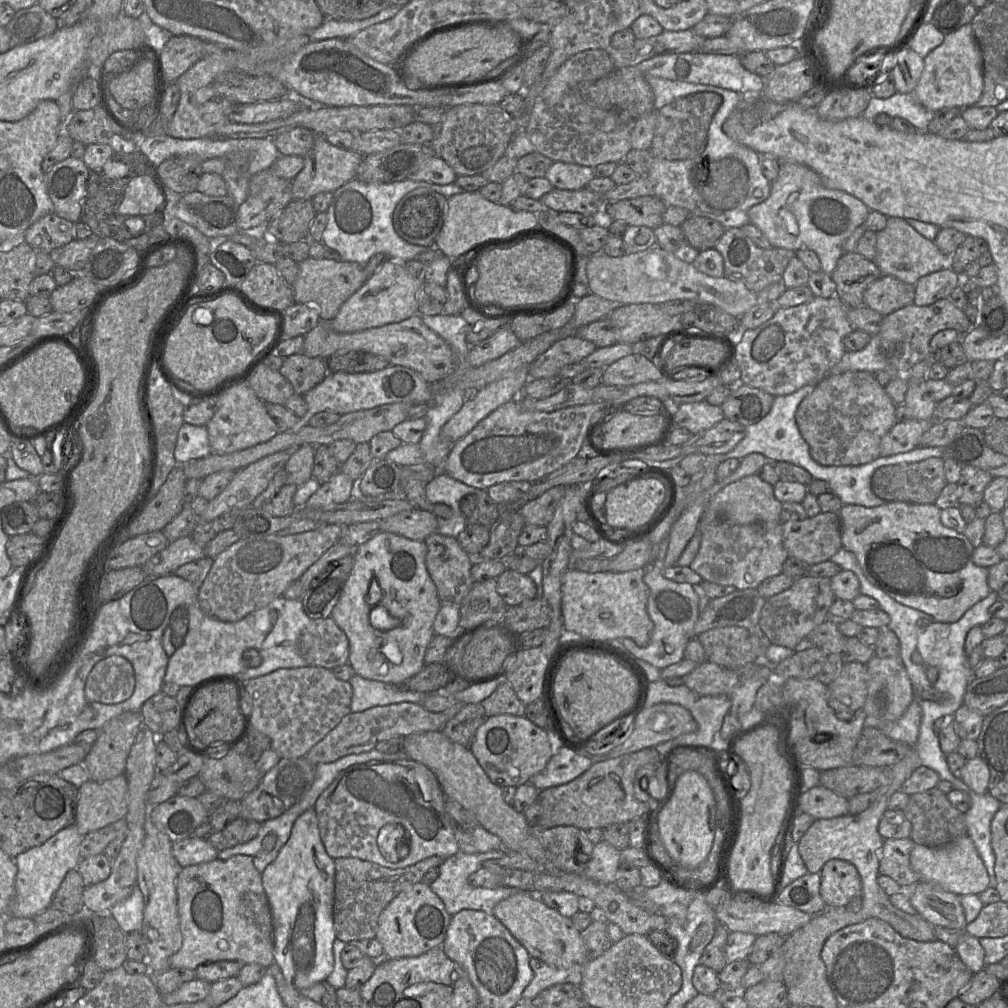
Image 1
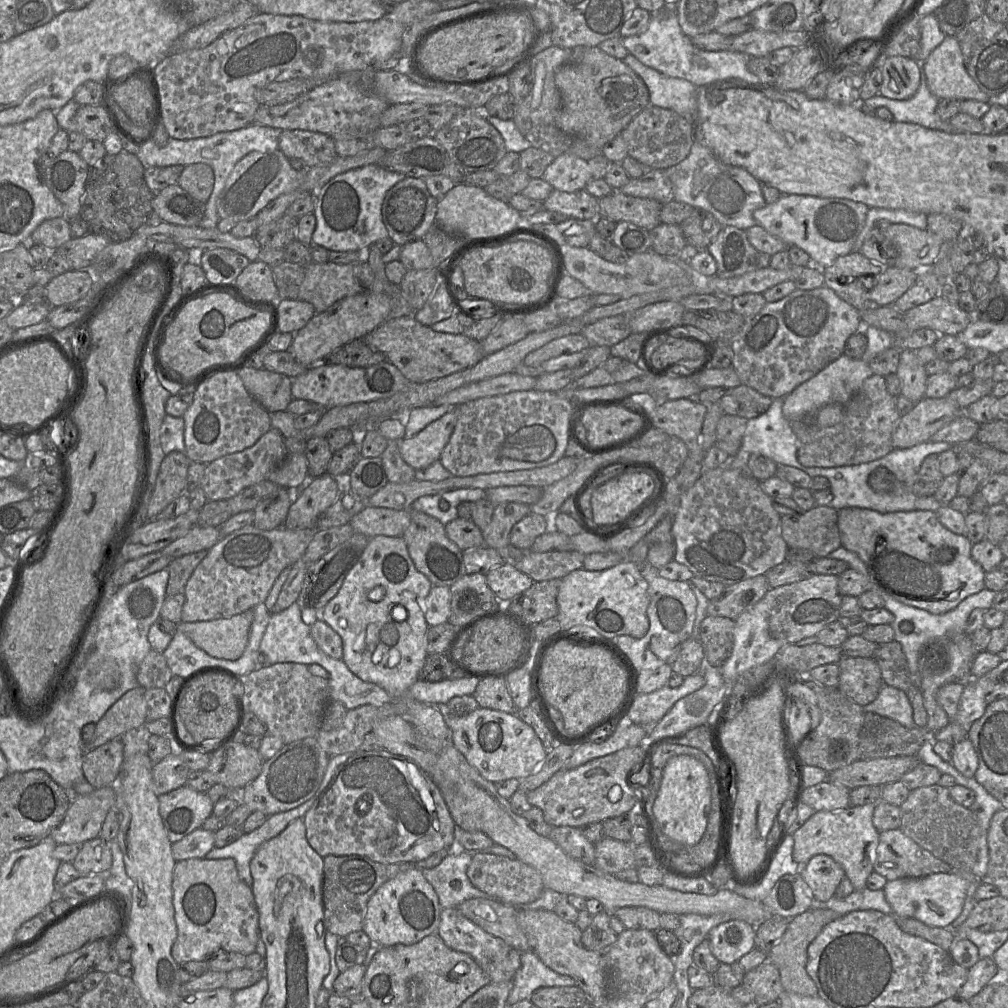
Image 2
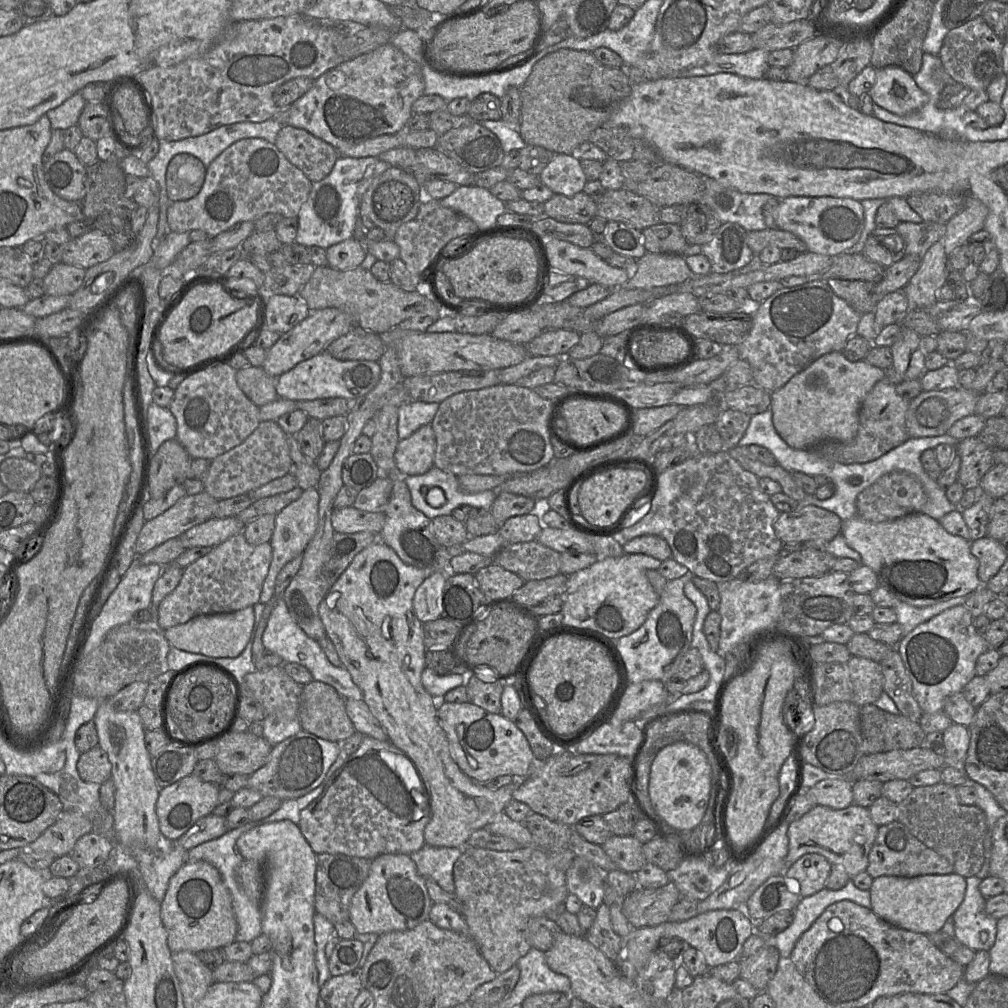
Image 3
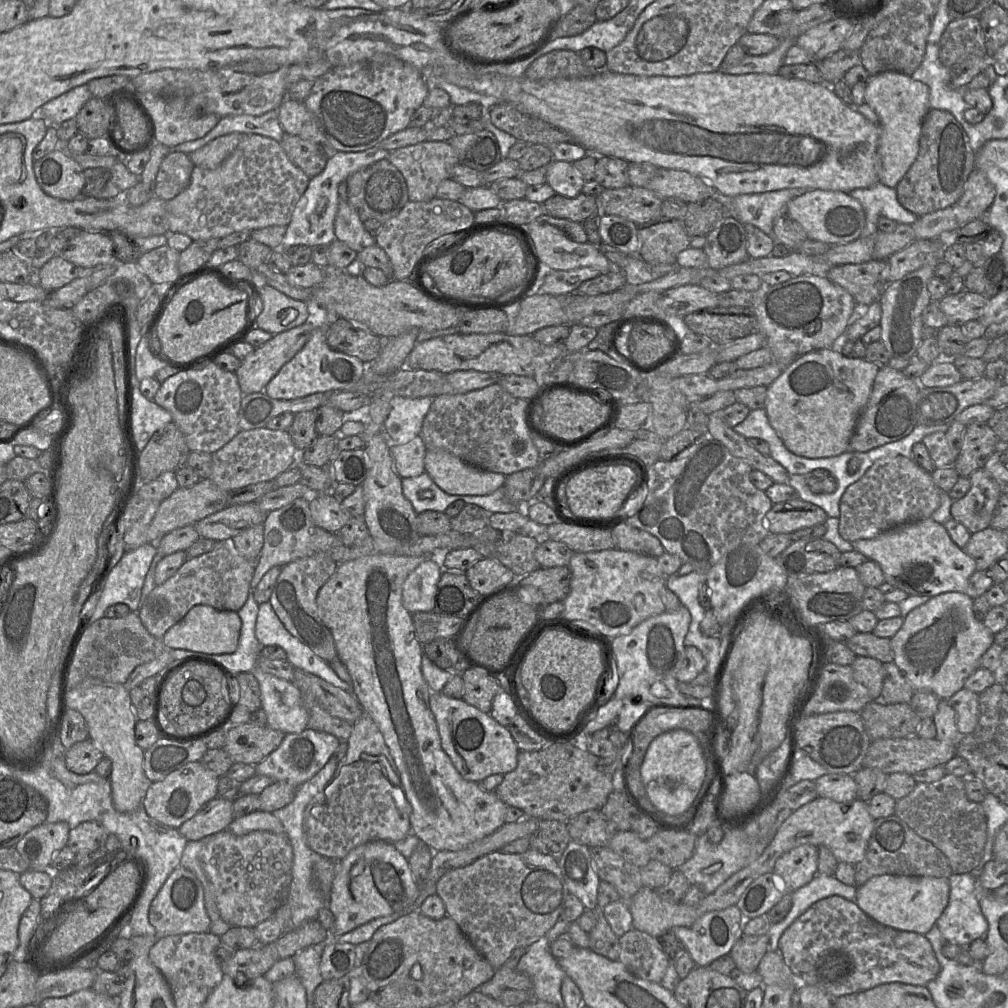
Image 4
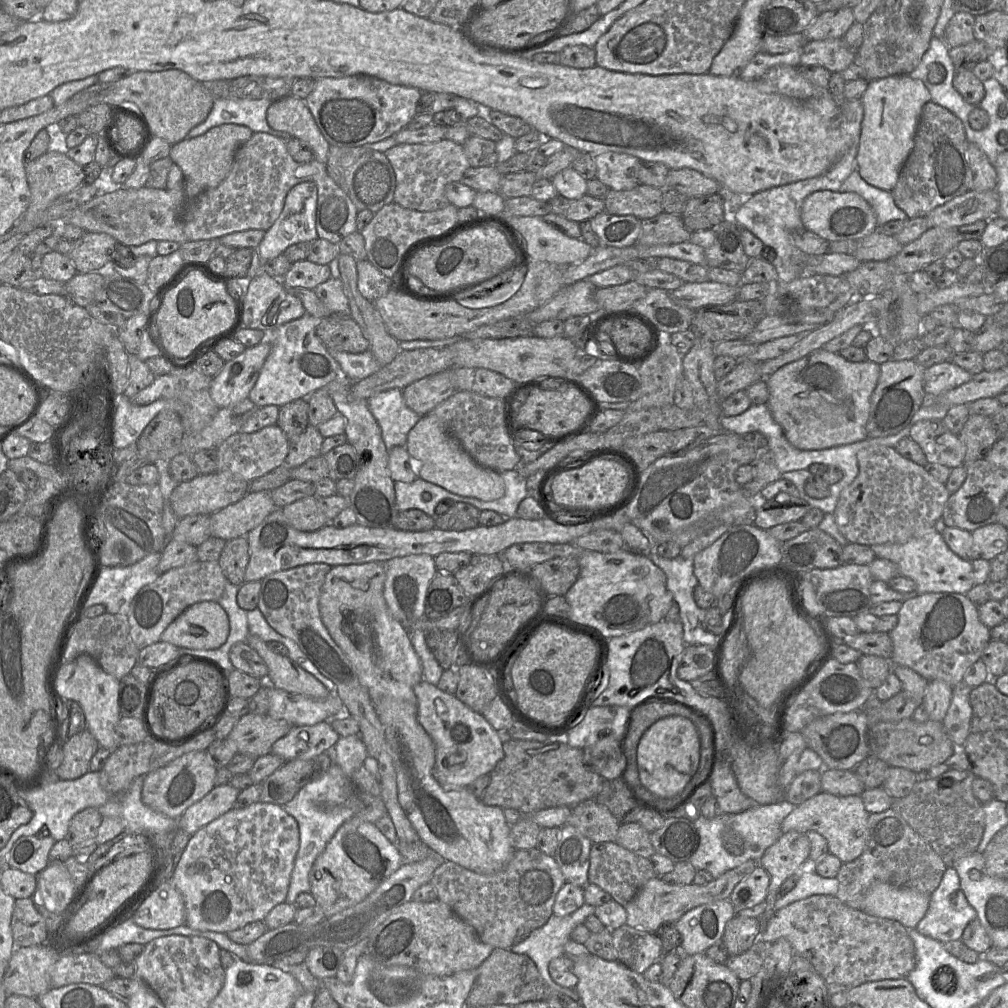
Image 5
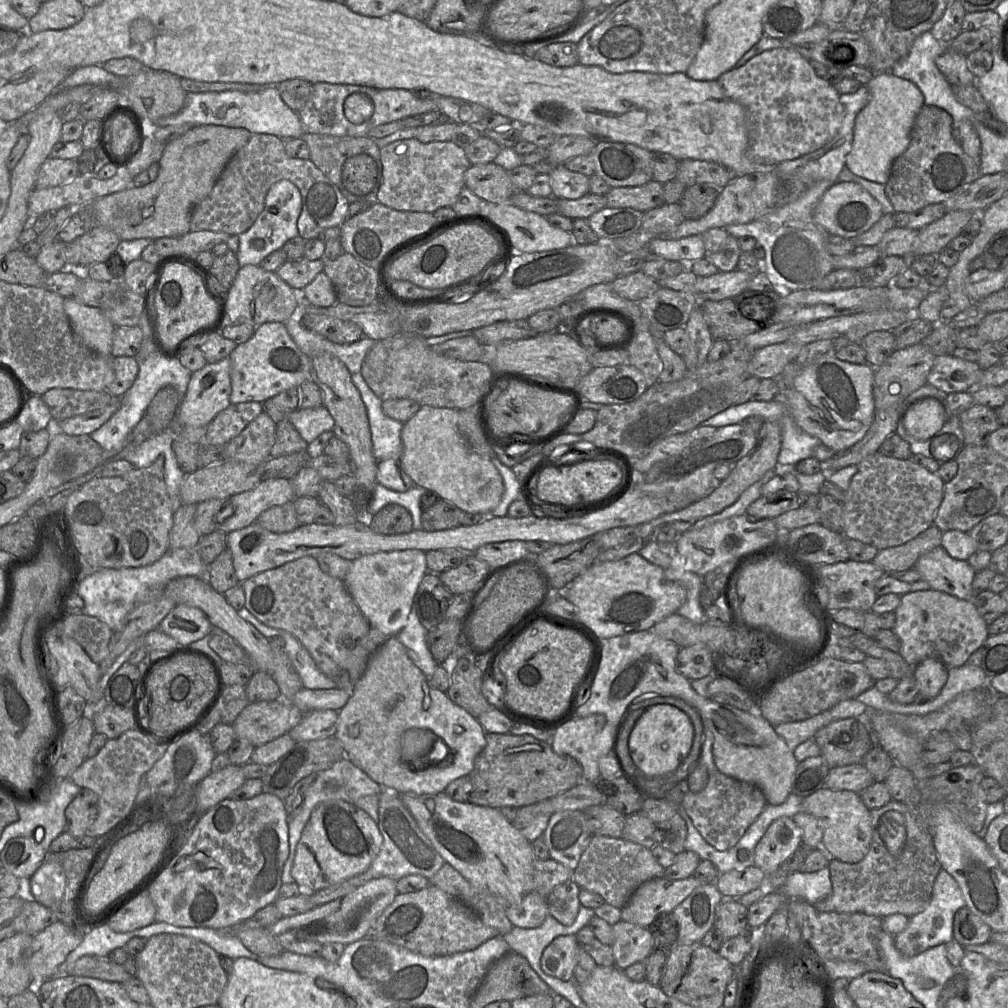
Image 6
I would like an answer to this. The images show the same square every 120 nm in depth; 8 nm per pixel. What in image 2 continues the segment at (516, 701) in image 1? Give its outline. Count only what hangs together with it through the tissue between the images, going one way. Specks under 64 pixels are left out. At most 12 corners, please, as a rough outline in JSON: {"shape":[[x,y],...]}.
{"shape":[[504,679],[479,680],[479,706],[517,714]]}

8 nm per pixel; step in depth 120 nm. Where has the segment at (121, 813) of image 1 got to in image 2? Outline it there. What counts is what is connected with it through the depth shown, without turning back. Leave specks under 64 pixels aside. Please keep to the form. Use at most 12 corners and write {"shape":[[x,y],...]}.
{"shape":[[113,786],[73,795],[50,837],[57,845],[100,836]]}

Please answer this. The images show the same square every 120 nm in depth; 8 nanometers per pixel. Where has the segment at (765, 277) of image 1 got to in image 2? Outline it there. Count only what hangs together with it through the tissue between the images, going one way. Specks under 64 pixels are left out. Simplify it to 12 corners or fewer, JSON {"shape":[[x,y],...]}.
{"shape":[[724,226],[706,248],[731,278],[770,266],[746,231]]}

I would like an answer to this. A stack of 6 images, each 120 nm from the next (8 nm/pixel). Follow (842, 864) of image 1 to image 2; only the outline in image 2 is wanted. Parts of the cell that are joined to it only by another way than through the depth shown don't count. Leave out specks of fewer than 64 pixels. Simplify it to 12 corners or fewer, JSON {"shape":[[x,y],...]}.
{"shape":[[830,856],[812,857],[801,872],[816,903],[835,896],[845,872]]}

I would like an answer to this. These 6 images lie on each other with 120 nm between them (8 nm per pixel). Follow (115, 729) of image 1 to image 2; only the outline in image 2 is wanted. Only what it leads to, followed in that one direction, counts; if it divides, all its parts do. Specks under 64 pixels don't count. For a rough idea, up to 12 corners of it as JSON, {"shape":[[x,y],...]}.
{"shape":[[115,738],[84,753],[83,775],[95,789],[113,786],[124,744]]}

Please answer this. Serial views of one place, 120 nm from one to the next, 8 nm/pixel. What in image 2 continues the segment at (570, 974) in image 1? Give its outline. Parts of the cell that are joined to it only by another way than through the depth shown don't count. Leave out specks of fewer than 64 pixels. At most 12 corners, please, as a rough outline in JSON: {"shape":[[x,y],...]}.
{"shape":[[532,950],[521,953],[507,1006],[542,987],[575,985]]}

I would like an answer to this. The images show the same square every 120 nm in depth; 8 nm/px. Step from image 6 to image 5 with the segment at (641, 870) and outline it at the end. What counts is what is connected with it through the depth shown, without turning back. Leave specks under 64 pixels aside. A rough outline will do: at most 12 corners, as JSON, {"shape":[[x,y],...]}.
{"shape":[[593,843],[588,882],[625,907],[650,879],[648,858]]}

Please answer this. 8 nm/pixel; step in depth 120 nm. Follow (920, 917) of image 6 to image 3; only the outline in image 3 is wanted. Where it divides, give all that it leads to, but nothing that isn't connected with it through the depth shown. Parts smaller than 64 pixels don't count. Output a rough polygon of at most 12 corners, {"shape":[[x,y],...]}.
{"shape":[[966,879],[952,915],[954,937],[974,952],[989,952],[997,920],[985,911],[982,879]]}

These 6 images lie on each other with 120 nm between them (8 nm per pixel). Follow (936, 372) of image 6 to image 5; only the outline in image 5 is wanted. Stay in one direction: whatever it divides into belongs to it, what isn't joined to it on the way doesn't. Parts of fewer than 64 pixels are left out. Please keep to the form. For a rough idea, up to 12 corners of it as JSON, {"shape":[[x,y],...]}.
{"shape":[[952,360],[924,371],[927,395],[967,383],[972,375]]}

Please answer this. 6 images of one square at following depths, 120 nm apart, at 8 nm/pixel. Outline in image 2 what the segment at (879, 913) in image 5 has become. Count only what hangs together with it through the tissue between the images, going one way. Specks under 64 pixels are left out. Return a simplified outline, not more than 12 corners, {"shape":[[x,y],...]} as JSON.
{"shape":[[958,873],[887,881],[893,915],[950,928],[976,883]]}

